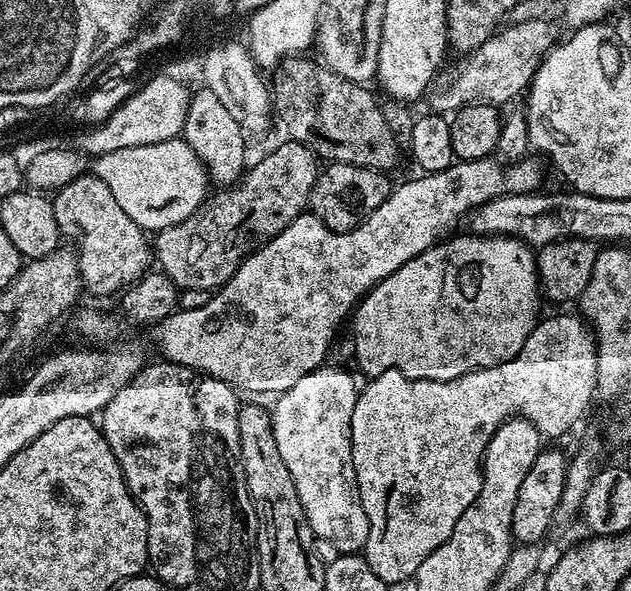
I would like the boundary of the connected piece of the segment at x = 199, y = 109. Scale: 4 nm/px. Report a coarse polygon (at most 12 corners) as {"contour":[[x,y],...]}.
{"contour":[[194,94],[183,138],[210,180],[245,174],[245,135],[219,97]]}

